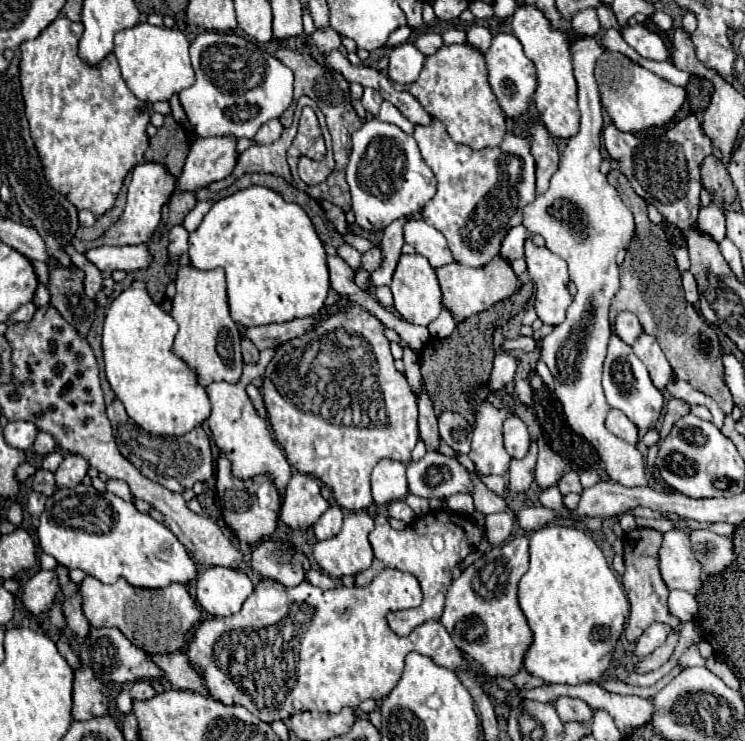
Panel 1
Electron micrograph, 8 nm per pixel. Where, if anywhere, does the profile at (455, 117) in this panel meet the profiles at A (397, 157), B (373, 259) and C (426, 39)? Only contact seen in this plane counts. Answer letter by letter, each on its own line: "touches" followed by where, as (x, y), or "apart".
A: apart
B: apart
C: touches (435, 52)

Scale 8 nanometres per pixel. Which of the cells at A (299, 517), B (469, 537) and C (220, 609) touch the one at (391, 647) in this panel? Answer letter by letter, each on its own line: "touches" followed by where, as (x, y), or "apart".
A: apart
B: touches (404, 609)
C: touches (234, 613)

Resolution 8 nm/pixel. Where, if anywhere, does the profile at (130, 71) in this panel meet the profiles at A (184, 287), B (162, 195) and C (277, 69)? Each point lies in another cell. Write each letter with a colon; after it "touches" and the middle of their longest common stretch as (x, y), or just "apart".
A: apart
B: apart
C: touches (192, 68)

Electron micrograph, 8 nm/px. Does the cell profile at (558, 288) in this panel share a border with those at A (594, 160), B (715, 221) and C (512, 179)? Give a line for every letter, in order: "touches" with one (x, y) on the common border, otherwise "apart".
A: touches (560, 257)
B: apart
C: apart

